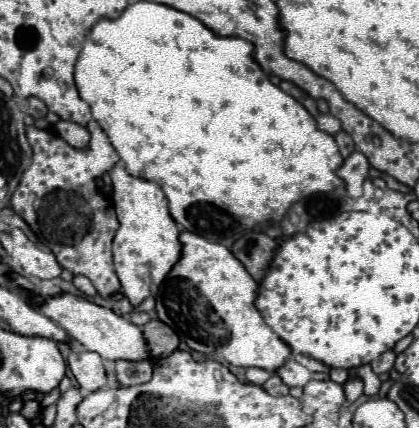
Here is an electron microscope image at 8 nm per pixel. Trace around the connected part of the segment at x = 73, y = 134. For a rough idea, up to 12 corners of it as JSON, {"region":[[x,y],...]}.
{"region":[[58,121],[56,133],[72,147],[86,149],[90,133],[72,121]]}

